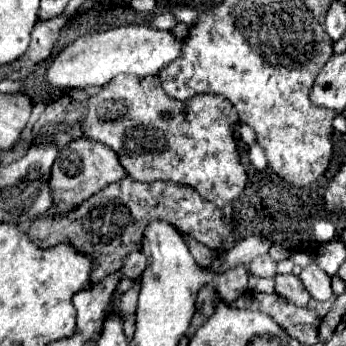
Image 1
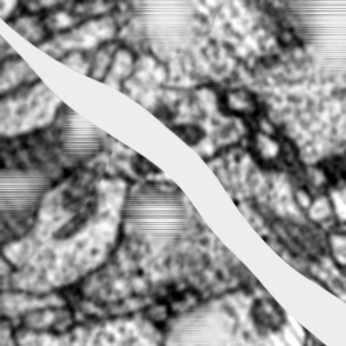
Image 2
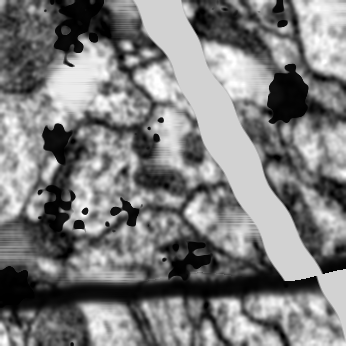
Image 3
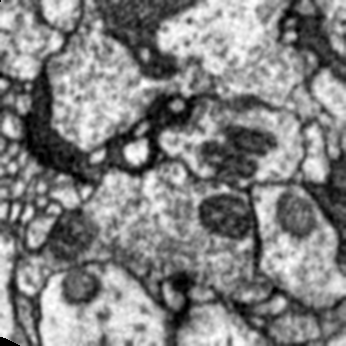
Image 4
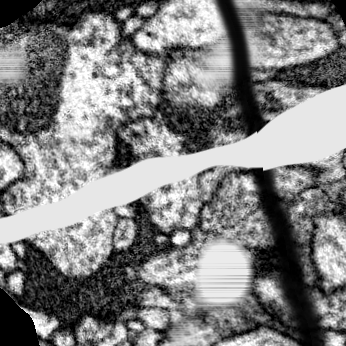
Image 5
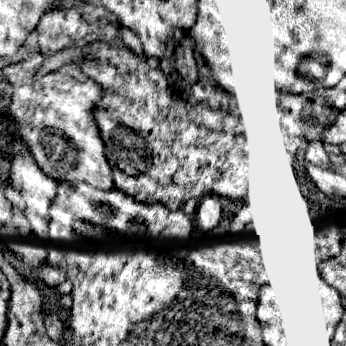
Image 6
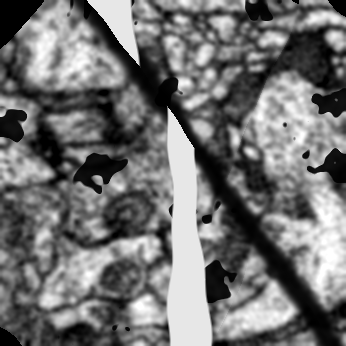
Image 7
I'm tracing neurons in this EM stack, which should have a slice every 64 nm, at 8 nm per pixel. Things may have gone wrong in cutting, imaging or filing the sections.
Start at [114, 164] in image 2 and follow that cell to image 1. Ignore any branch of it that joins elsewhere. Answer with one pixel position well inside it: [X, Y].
[190, 141]

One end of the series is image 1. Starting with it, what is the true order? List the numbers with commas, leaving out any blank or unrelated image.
1, 3, 5, 7, 6, 4, 2

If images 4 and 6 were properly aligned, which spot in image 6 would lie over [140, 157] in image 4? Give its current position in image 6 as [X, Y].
[205, 210]

